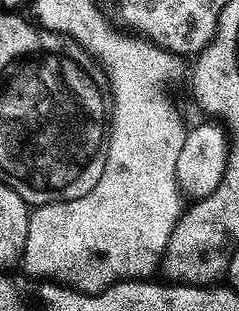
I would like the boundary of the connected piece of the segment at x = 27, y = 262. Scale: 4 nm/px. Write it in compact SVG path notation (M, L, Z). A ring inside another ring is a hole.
M117 29L112 35L112 51L94 59L107 76L112 92L110 130L106 169L98 184L84 197L66 203L47 203L35 208L29 217L23 274L41 281L51 281L84 294L96 294L121 282L144 281L157 274L164 250L182 214L182 196L176 185L175 165L182 150L186 124L168 96L168 82L180 71L181 60L159 44L135 34L124 35Z

